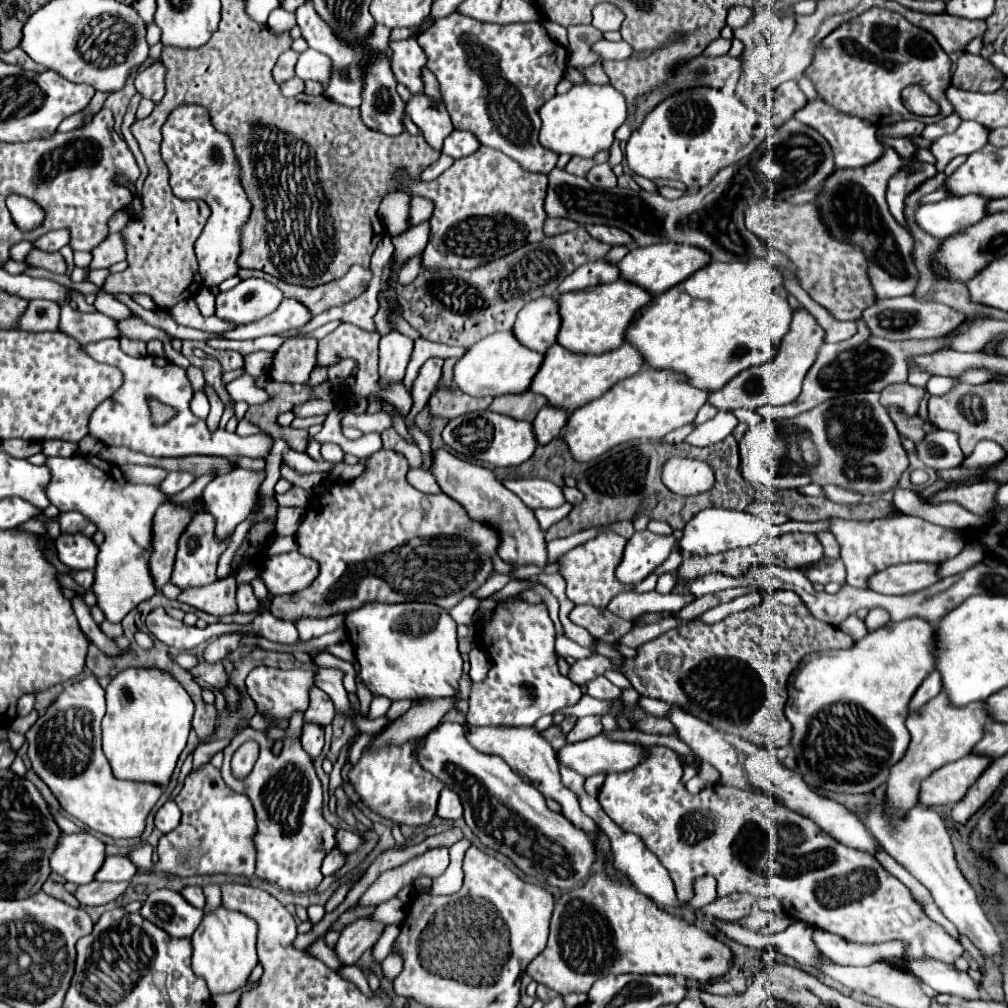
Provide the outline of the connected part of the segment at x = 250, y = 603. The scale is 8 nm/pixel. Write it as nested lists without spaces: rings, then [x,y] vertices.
[[[239,586],[237,588],[237,604],[239,604],[239,612],[243,612],[243,614],[255,612],[259,608],[259,602],[257,602],[251,586]]]

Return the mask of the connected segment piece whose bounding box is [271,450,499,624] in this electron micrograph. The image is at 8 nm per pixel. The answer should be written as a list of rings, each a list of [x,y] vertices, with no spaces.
[[[379,450],[367,460],[367,470],[349,484],[331,486],[329,494],[319,496],[307,508],[305,522],[297,532],[299,552],[315,558],[321,566],[317,582],[301,594],[277,596],[271,600],[271,614],[279,620],[299,622],[301,618],[327,618],[335,614],[347,614],[361,608],[367,602],[427,602],[451,610],[455,604],[477,590],[491,574],[491,554],[497,554],[497,536],[489,526],[481,526],[471,518],[465,518],[465,510],[457,506],[447,494],[423,494],[415,490],[405,474],[409,470],[407,458],[393,450]]]

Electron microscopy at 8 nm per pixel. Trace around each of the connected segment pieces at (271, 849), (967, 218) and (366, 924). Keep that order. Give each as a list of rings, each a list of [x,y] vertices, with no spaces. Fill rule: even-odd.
[[[245,728],[223,750],[225,760],[221,774],[233,792],[245,794],[253,804],[255,820],[257,820],[257,832],[253,836],[253,844],[257,850],[255,874],[283,890],[309,892],[315,890],[323,880],[319,868],[323,858],[329,854],[329,850],[337,848],[337,840],[335,840],[337,828],[333,828],[321,814],[321,802],[323,802],[321,782],[315,774],[311,758],[301,748],[301,742],[283,738],[283,752],[279,756],[273,756],[271,746],[273,740],[269,740],[265,732]],[[247,740],[255,740],[261,750],[251,774],[245,776],[243,780],[237,780],[231,772],[231,758],[235,750]]]
[[[967,194],[945,198],[937,204],[923,204],[917,210],[917,222],[925,232],[937,238],[949,238],[987,216],[989,200],[987,196]]]
[[[357,918],[355,922],[347,924],[341,930],[341,938],[335,946],[339,960],[345,966],[355,964],[365,950],[373,948],[373,944],[379,940],[383,930],[385,930],[385,924],[375,918]]]

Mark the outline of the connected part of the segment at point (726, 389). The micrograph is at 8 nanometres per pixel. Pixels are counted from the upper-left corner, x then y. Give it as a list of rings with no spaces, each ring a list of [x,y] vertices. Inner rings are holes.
[[[797,310],[793,312],[793,322],[791,322],[791,330],[789,334],[783,338],[781,348],[777,352],[777,358],[771,358],[769,362],[749,368],[741,374],[737,374],[737,378],[729,380],[721,390],[709,394],[709,402],[711,406],[715,406],[717,410],[735,410],[735,408],[747,408],[747,410],[757,410],[765,404],[789,404],[793,402],[799,392],[801,392],[801,382],[807,374],[807,370],[813,366],[815,356],[817,356],[817,348],[823,344],[823,336],[825,332],[819,330],[817,322],[813,322],[813,318],[809,318],[807,310]]]

